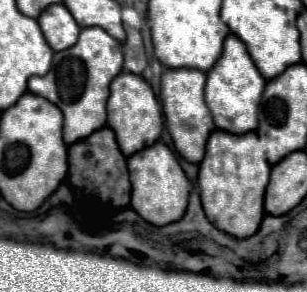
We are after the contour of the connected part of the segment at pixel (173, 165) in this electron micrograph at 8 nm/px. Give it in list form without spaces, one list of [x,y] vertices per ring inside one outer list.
[[[160,136],[156,144],[132,154],[128,158],[128,170],[130,170],[130,182],[132,182],[132,208],[150,224],[164,226],[170,222],[176,222],[182,218],[186,206],[188,206],[188,178],[184,170],[180,168],[176,156],[172,150],[160,142]]]

